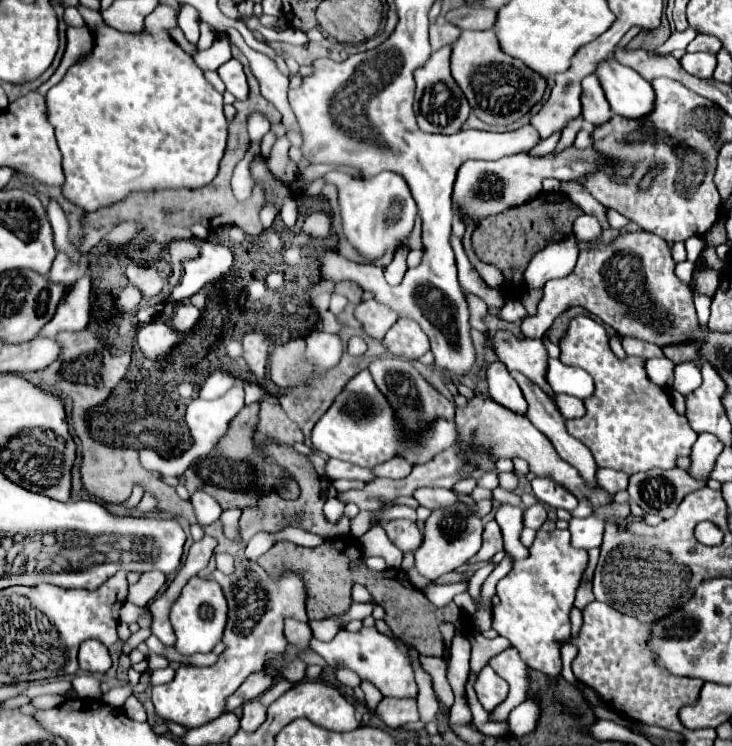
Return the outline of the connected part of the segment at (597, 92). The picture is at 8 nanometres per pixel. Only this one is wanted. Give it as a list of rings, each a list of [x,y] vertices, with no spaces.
[[[591,74],[583,80],[581,104],[583,104],[583,118],[587,122],[597,124],[597,126],[609,122],[609,118],[611,118],[609,102],[607,102],[605,92],[601,90],[601,82],[597,82],[595,74]]]

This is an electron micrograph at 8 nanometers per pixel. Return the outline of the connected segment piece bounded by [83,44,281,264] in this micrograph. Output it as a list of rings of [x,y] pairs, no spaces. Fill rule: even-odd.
[[[231,44],[231,52],[233,52],[233,58],[235,60],[241,60],[243,62],[244,72],[249,84],[249,98],[245,102],[235,102],[235,108],[237,108],[237,114],[235,114],[235,124],[229,124],[229,140],[227,140],[227,150],[225,150],[225,156],[221,160],[221,168],[219,168],[219,174],[217,174],[217,180],[213,180],[211,184],[207,184],[205,188],[197,188],[197,190],[163,190],[163,192],[137,192],[137,194],[131,194],[129,198],[123,198],[121,202],[115,202],[113,206],[105,206],[103,210],[99,212],[93,212],[93,214],[87,214],[85,220],[83,220],[83,226],[87,228],[101,228],[109,222],[123,222],[123,220],[141,220],[145,222],[147,230],[141,234],[141,240],[139,240],[139,246],[141,248],[135,248],[135,240],[125,244],[125,254],[129,258],[135,258],[135,262],[141,262],[141,264],[147,264],[147,262],[153,262],[153,258],[159,258],[159,252],[165,250],[165,246],[171,242],[171,240],[179,240],[179,238],[191,238],[191,232],[189,232],[189,226],[195,224],[195,222],[201,222],[203,226],[207,228],[219,228],[219,226],[239,226],[245,230],[245,234],[249,236],[257,236],[261,234],[263,226],[259,222],[259,210],[263,208],[265,204],[265,196],[263,194],[255,194],[249,202],[237,202],[233,192],[231,192],[231,174],[233,174],[233,168],[235,164],[245,156],[247,148],[249,148],[249,134],[247,134],[247,116],[251,112],[261,112],[265,114],[269,120],[275,120],[275,122],[281,122],[281,114],[277,112],[277,108],[267,102],[261,92],[259,92],[259,84],[257,80],[253,78],[247,58],[243,56],[241,50]],[[163,206],[171,206],[175,208],[175,212],[171,216],[165,216],[163,214]]]

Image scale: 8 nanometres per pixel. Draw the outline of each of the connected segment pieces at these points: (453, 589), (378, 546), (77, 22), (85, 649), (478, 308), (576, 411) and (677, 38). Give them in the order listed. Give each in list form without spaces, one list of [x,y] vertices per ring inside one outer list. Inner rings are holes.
[[[459,582],[459,584],[445,584],[445,586],[431,584],[423,592],[435,606],[447,606],[455,594],[465,592],[465,590],[467,590],[467,582]]]
[[[377,524],[361,536],[363,556],[381,556],[389,568],[399,568],[403,562],[403,552],[385,536],[385,530]]]
[[[67,7],[64,11],[64,21],[73,27],[85,26],[85,21],[75,7]]]
[[[85,640],[79,648],[79,668],[83,672],[105,674],[111,668],[111,656],[107,648],[97,640]]]
[[[466,294],[466,297],[470,311],[470,326],[487,336],[487,326],[484,322],[484,318],[488,314],[487,305],[479,303],[477,296],[473,294]]]
[[[559,394],[559,396],[555,396],[555,402],[557,402],[559,412],[561,412],[565,418],[581,418],[581,416],[585,416],[585,412],[587,412],[583,400],[573,398],[573,396]]]
[[[687,28],[687,30],[683,30],[683,32],[673,32],[673,34],[669,36],[669,40],[667,40],[665,44],[661,44],[659,48],[655,48],[653,52],[655,52],[655,54],[671,54],[671,52],[677,50],[677,48],[687,48],[687,44],[689,44],[695,36],[697,36],[697,32],[695,32],[693,28]]]

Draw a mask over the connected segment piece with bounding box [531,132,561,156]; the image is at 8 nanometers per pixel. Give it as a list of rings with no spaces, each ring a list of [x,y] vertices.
[[[557,132],[557,134],[549,136],[547,140],[541,140],[541,142],[539,142],[539,146],[531,150],[531,154],[539,154],[539,156],[543,156],[543,154],[549,154],[549,152],[553,152],[553,150],[557,148],[557,142],[559,142],[559,138],[561,138],[561,132]]]

